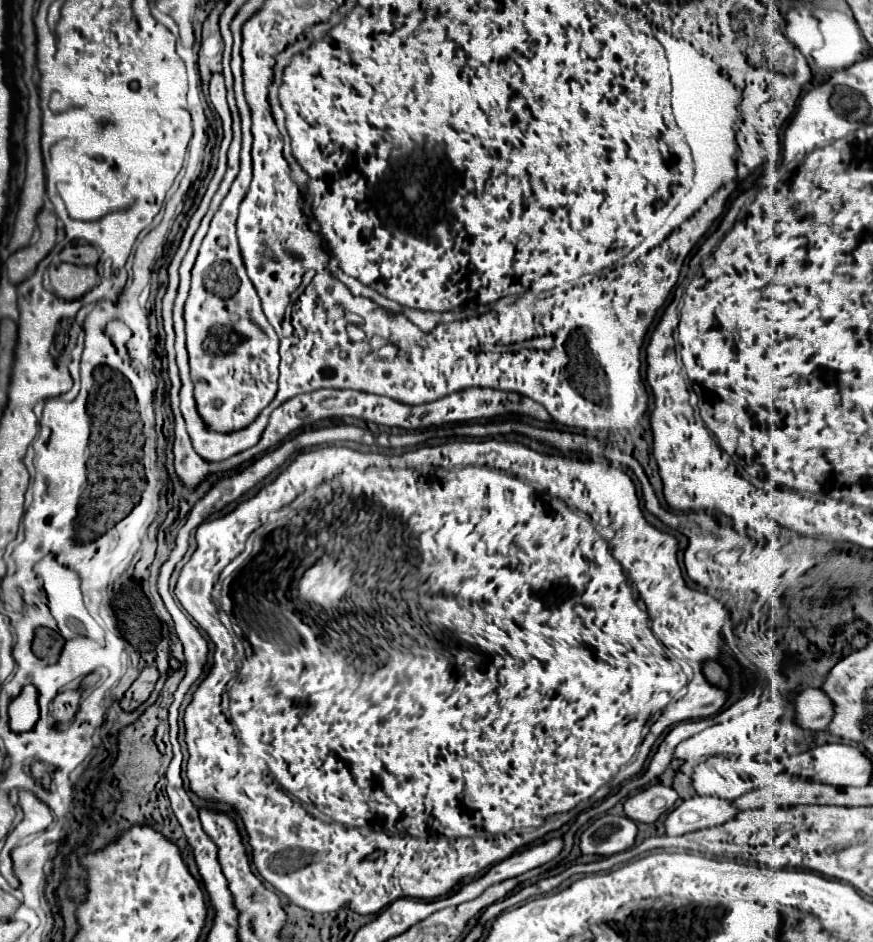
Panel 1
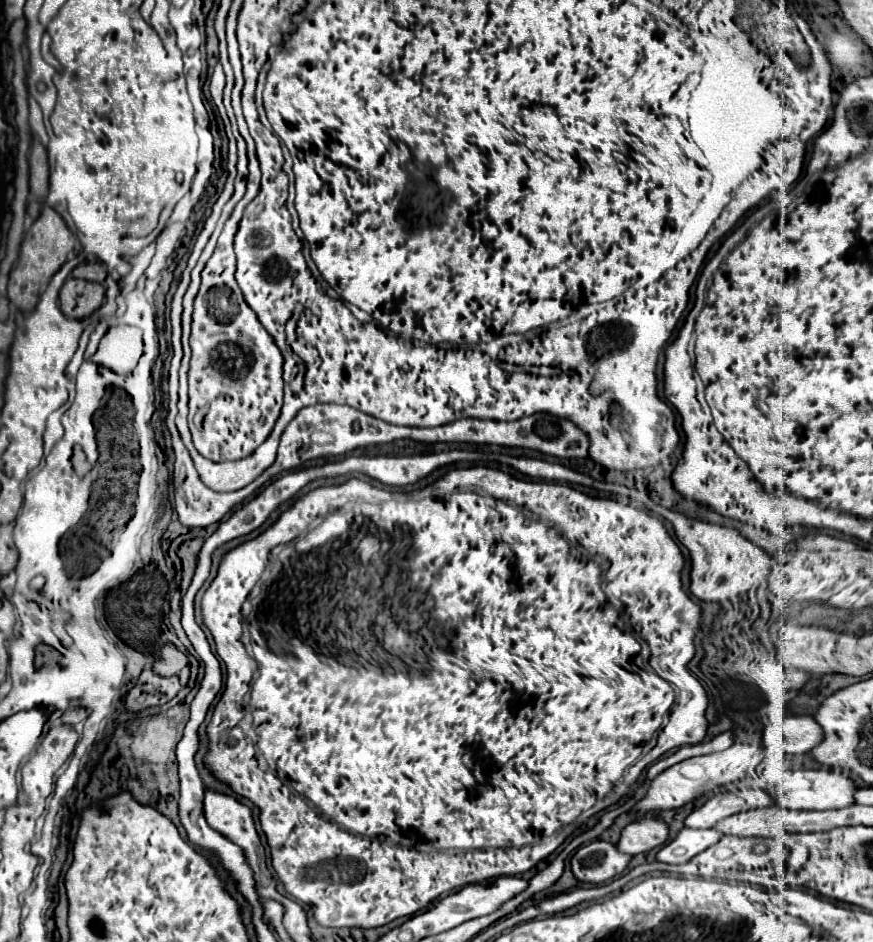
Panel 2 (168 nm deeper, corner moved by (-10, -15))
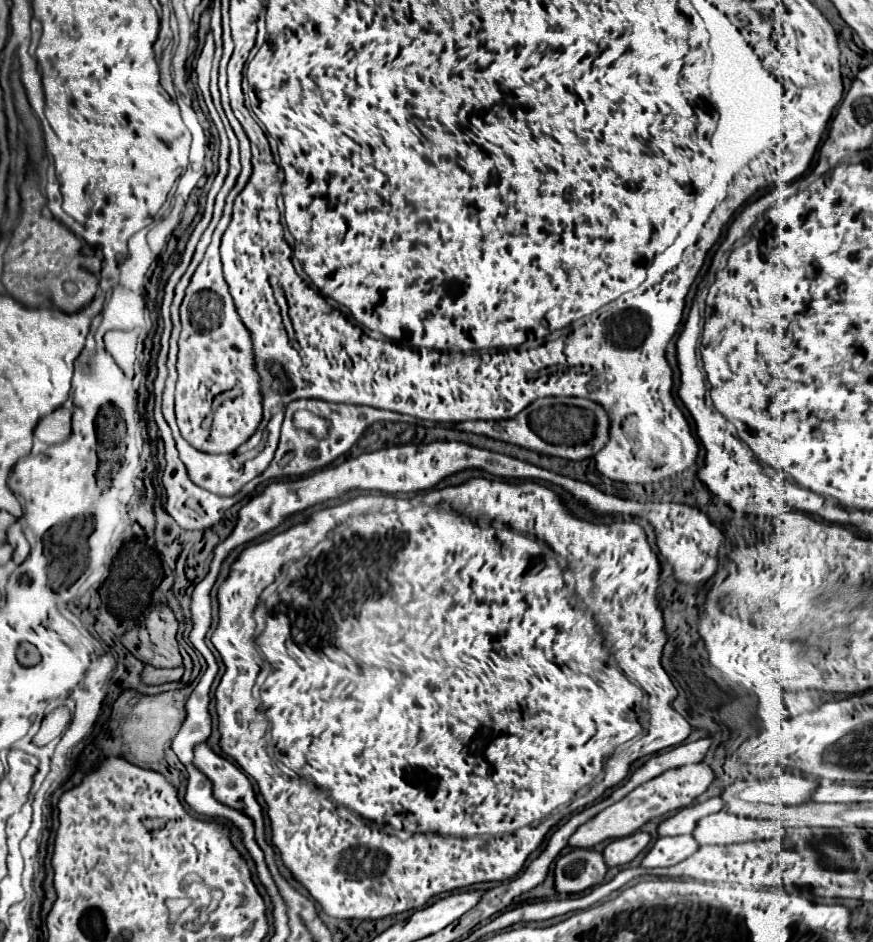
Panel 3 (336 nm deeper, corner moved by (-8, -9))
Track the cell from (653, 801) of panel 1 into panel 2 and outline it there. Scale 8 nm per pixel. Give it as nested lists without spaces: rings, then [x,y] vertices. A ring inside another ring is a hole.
[[[647,815],[623,829],[621,839],[617,841],[617,849],[621,853],[635,857],[639,853],[645,853],[663,845],[667,835],[669,835],[667,823],[655,815]]]

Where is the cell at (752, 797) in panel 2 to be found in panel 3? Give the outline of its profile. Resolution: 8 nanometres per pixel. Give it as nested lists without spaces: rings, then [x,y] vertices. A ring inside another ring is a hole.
[[[713,797],[713,799],[707,799],[703,803],[693,803],[689,807],[683,807],[679,809],[679,813],[675,813],[673,817],[665,819],[661,825],[659,825],[659,835],[665,837],[665,835],[683,835],[683,833],[691,833],[697,825],[699,819],[711,815],[711,813],[717,813],[725,809],[725,801],[721,797]]]

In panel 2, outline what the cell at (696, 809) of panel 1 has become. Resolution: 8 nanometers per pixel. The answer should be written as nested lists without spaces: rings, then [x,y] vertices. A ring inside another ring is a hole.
[[[681,829],[673,841],[669,841],[657,853],[657,861],[681,865],[711,847],[721,839],[721,833],[715,829]]]

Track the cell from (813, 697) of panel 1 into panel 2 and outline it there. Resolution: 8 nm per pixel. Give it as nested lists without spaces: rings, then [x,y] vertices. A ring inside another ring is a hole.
[[[789,715],[783,727],[785,727],[783,737],[787,743],[787,751],[807,753],[823,739],[823,731],[811,715],[801,715],[801,717]]]

